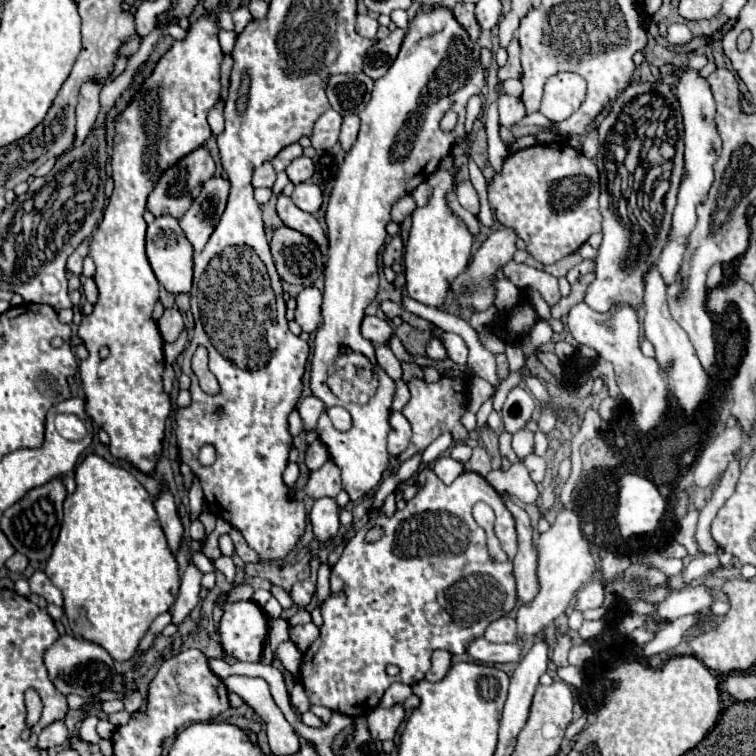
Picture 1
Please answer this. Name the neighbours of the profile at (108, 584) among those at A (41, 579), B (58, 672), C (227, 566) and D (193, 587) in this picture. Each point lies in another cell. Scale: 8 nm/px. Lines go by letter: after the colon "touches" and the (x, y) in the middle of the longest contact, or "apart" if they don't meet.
A: touches (54, 585)
B: touches (98, 644)
C: apart
D: touches (178, 591)

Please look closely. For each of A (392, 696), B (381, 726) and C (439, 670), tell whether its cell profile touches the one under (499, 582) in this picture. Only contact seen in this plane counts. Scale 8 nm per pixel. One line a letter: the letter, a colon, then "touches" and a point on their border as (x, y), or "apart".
A: touches (389, 686)
B: touches (370, 711)
C: touches (431, 656)

